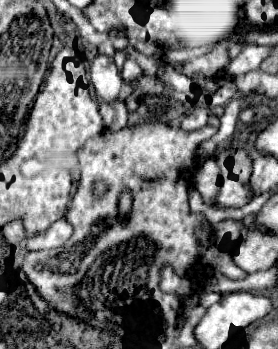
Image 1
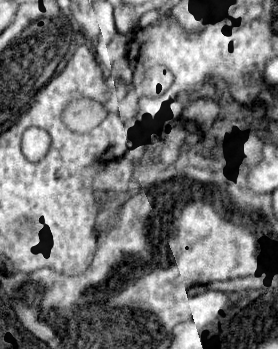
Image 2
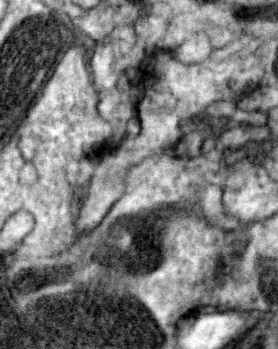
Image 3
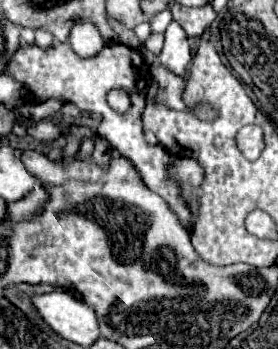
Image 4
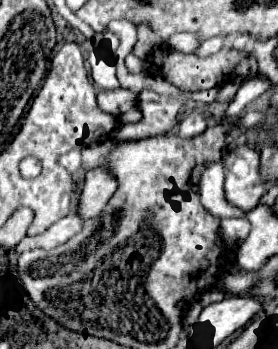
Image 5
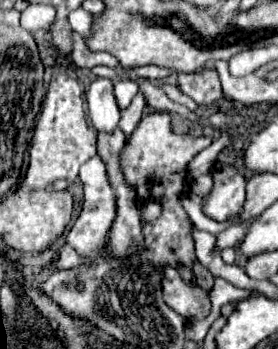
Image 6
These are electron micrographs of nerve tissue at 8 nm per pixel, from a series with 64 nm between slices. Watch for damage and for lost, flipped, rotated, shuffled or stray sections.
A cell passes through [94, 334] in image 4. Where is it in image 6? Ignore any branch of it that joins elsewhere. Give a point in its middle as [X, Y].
[257, 319]

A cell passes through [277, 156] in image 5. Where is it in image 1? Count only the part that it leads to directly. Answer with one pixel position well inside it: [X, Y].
[268, 173]

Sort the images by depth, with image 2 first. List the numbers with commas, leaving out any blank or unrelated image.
2, 4, 3, 5, 1, 6

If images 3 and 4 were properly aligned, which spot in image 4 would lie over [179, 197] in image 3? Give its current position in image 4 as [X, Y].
[101, 193]

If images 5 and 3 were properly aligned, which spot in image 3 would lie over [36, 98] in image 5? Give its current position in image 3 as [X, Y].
[36, 106]

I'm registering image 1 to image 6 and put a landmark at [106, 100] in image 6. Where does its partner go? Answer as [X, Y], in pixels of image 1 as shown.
[110, 81]

